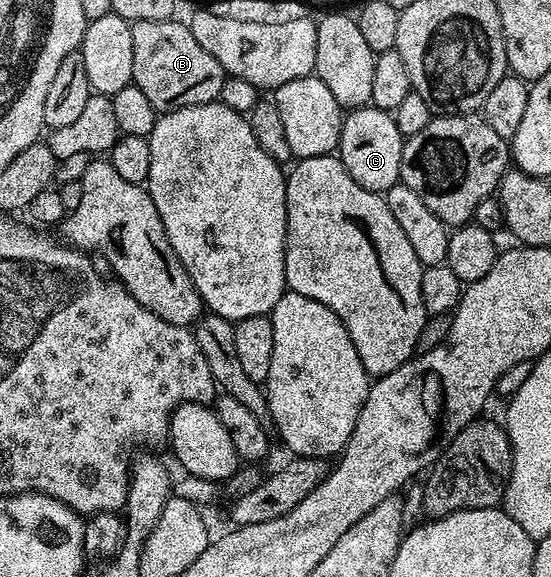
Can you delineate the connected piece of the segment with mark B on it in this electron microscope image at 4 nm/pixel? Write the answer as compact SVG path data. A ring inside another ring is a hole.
M179 19L170 20L137 20L132 24L132 37L134 38L134 70L132 83L146 94L150 106L158 114L176 112L179 108L189 108L199 104L211 104L219 101L222 82L226 75L224 67L209 54L194 38L191 27L187 23L179 24Z

